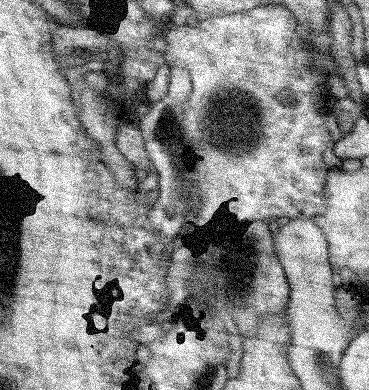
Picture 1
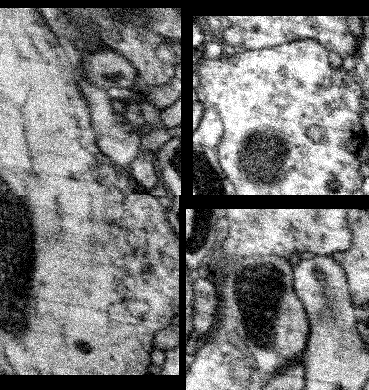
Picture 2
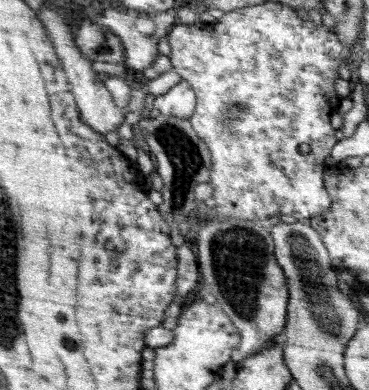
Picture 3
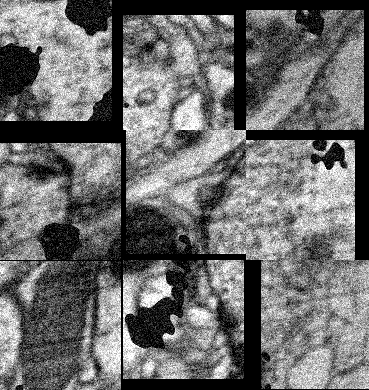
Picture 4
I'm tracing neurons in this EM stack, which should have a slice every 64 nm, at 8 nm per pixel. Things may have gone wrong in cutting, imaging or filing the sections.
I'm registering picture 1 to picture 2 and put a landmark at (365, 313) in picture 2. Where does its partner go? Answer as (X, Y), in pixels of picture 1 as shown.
(345, 277)

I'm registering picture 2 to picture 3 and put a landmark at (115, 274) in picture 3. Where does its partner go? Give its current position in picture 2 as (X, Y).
(128, 277)

